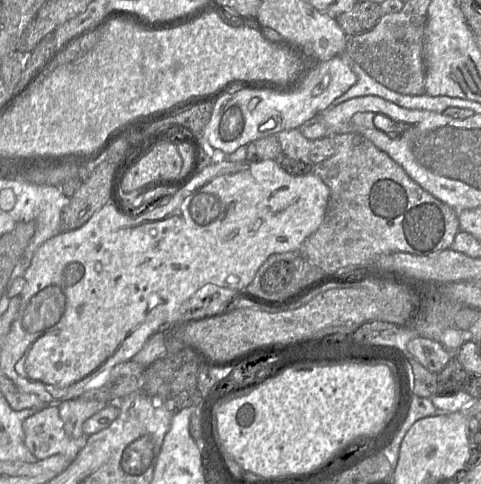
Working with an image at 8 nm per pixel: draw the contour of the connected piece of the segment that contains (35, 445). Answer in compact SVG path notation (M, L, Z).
M47 404L23 421L24 444L38 459L46 459L58 454L77 453L84 447L87 436L72 440L64 429L58 406Z

